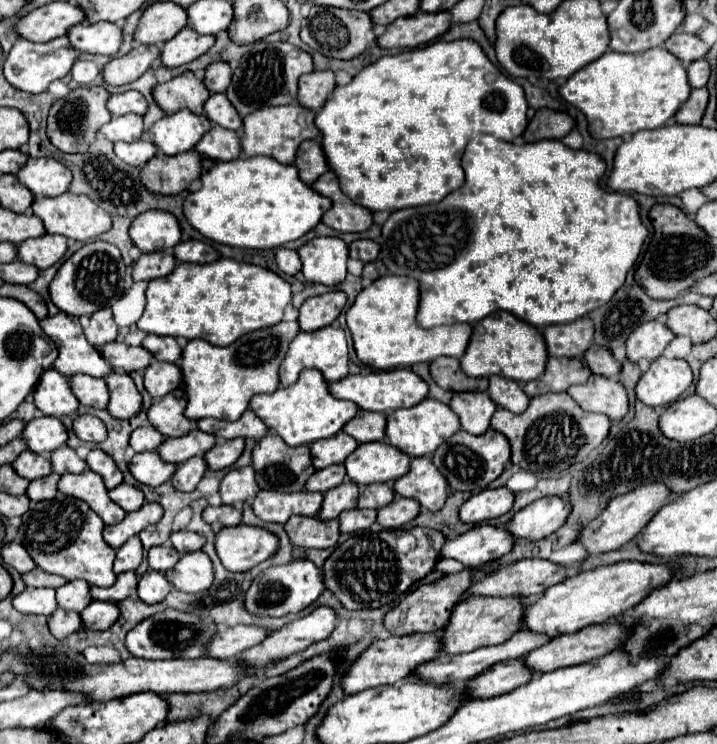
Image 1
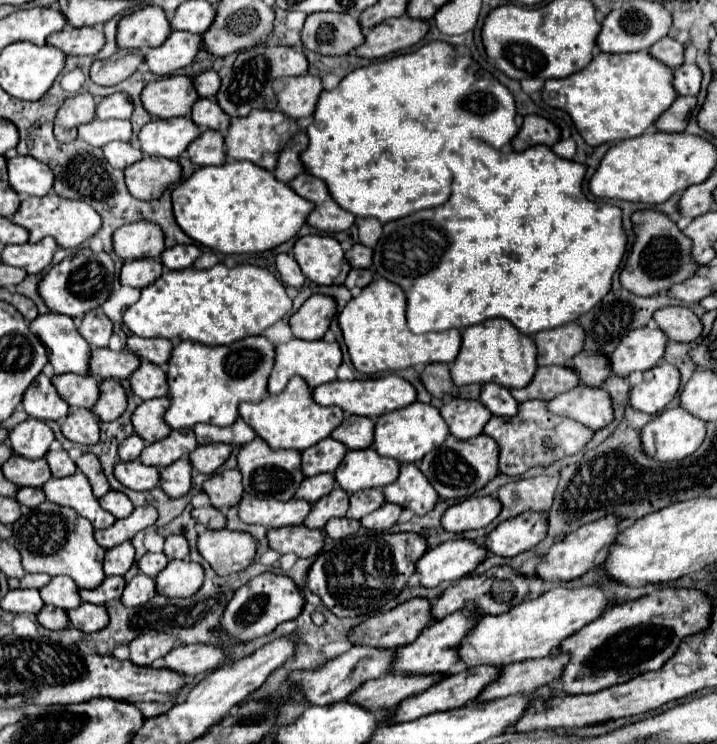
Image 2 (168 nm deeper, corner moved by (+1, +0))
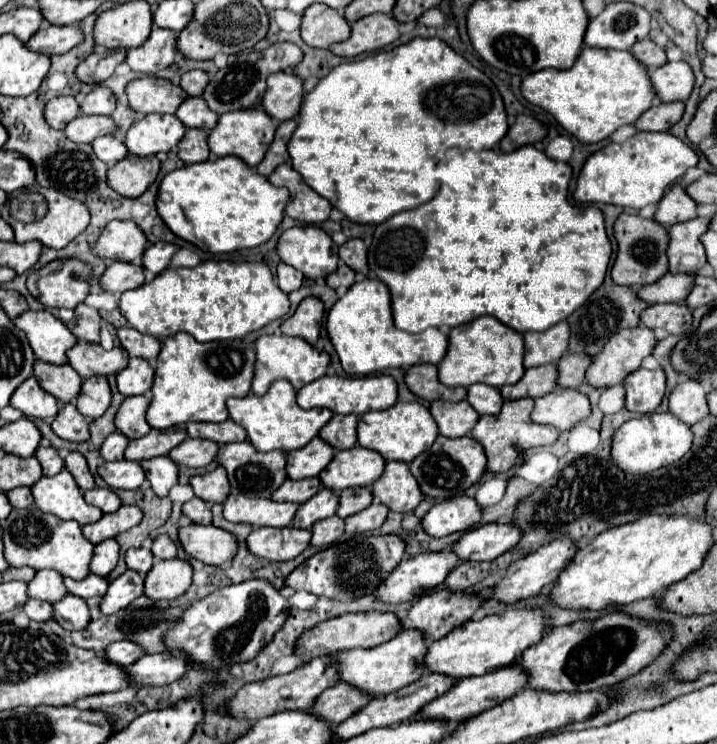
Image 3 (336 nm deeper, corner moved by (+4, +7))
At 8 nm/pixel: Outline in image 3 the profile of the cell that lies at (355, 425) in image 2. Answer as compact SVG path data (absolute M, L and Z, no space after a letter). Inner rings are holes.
M334 415L318 433L334 449L352 449L356 445L356 415Z

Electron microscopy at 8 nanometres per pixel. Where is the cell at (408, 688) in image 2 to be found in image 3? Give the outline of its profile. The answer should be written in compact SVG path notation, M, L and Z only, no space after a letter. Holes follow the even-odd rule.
M336 683L320 693L320 697L316 697L316 703L312 705L312 709L308 709L308 713L316 713L316 717L324 717L332 721L332 725L338 725L354 715L368 701L370 697L356 691L354 687L346 683Z

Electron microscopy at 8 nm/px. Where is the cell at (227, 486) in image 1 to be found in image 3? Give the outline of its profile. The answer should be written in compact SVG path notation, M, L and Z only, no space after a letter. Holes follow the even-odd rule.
M216 467L212 473L206 475L190 477L190 487L194 489L194 495L206 503L224 503L230 493L228 477L222 467Z

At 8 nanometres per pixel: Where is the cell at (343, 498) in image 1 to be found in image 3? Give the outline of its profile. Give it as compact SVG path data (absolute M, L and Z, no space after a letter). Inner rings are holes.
M320 489L316 497L308 499L298 507L292 525L296 529L310 529L316 521L332 517L336 513L336 507L338 507L338 493L330 489Z

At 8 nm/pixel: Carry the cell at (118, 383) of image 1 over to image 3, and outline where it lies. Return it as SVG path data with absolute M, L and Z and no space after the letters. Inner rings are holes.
M90 377L82 383L76 407L86 417L100 417L110 405L110 387L104 377Z

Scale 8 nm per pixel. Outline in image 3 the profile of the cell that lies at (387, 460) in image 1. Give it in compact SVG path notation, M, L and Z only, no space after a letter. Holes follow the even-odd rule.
M360 445L348 451L338 451L334 455L334 459L330 461L330 465L320 473L320 481L326 489L332 491L342 491L348 487L370 487L384 471L386 461L380 457L380 453L372 451L372 449L362 449Z

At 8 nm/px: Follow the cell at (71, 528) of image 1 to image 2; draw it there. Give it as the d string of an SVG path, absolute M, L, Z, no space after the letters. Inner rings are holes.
M49 500L37 508L21 508L21 518L13 524L9 544L21 552L25 572L45 572L49 576L71 576L79 588L97 588L105 580L105 550L93 538L93 526L87 518L51 504Z

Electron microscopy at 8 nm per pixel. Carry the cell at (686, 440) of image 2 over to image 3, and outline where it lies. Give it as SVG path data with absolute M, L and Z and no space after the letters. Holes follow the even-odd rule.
M652 413L626 421L616 429L612 439L612 463L624 473L652 473L660 467L668 467L688 453L692 445L692 431L678 421L672 413Z

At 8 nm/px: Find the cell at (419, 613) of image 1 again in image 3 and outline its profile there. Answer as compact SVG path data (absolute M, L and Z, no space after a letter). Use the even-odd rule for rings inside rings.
M368 611L368 613L344 613L340 617L328 619L324 623L318 623L314 629L308 633L302 633L300 639L296 641L296 655L302 659L302 663L310 661L312 657L322 657L322 655L332 655L338 651L348 651L356 647L376 647L382 645L384 641L390 641L400 633L400 619L392 613L378 613L378 611Z

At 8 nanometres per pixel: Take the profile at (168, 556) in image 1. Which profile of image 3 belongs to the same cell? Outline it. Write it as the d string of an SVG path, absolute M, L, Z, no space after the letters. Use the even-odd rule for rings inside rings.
M142 547L140 549L128 549L124 559L126 559L126 567L140 573L140 575L146 575L154 565L154 555Z

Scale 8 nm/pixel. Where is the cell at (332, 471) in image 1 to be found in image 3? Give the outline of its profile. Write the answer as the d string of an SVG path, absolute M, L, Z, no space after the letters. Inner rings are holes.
M310 477L310 479L286 479L274 493L272 493L272 501L280 501L280 503L306 503L312 495L316 495L320 491L320 479L318 477Z

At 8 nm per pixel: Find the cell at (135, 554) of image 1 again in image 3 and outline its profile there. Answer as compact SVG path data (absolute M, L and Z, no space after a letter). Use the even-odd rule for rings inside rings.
M116 539L96 545L90 561L90 573L106 577L116 567L118 555L120 555L120 545L116 545Z

